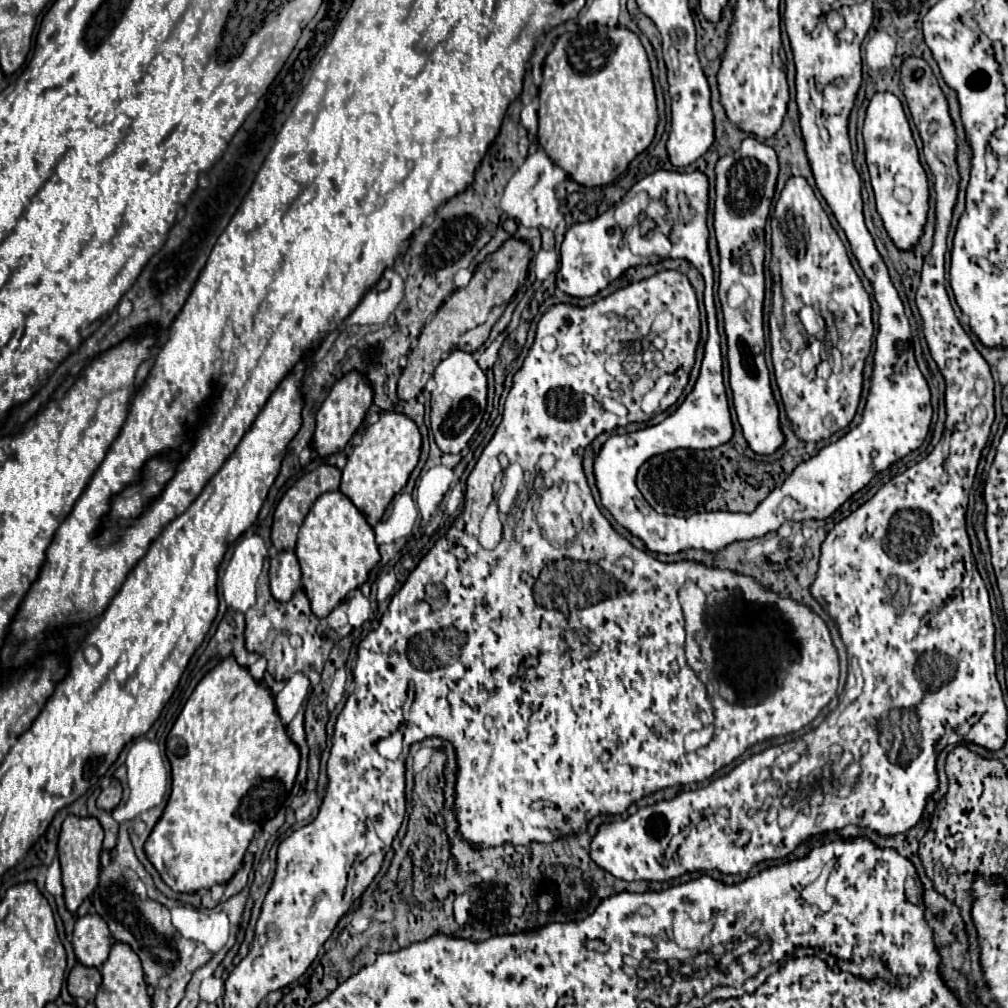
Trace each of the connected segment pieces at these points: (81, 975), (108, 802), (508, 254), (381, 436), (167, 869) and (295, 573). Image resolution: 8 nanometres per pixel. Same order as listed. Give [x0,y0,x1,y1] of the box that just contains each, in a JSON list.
[[68,964,102,1000],[98,778,122,810],[398,238,532,400],[340,412,422,526],[146,656,300,892],[270,550,302,600]]

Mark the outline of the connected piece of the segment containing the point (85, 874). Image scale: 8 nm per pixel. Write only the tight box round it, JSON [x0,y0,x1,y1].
[58,814,104,912]

